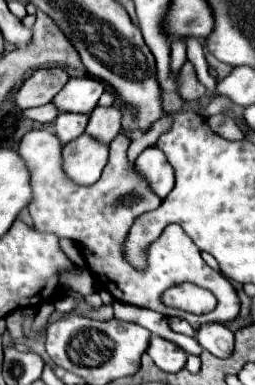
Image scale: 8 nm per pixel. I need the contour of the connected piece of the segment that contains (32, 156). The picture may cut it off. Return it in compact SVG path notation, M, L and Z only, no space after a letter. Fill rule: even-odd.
M35 129L29 131L21 143L19 153L25 159L29 171L31 171L31 185L33 185L33 201L29 205L29 213L33 217L33 223L39 231L55 233L57 237L69 237L79 243L79 251L85 257L85 263L93 277L101 283L103 289L107 289L111 295L115 295L121 303L131 303L135 307L145 307L159 311L167 317L177 315L187 319L195 329L199 329L203 323L217 321L227 323L239 315L239 297L233 289L233 285L223 277L219 271L213 271L203 259L197 245L185 235L185 231L171 223L165 227L161 237L149 247L149 267L145 271L135 271L127 261L123 261L123 241L127 237L127 231L139 215L153 211L161 205L161 199L149 189L147 179L141 177L135 169L135 165L127 159L127 149L131 145L131 137L119 133L110 143L109 163L103 169L103 175L97 183L83 187L73 183L61 167L61 143L55 137L53 129ZM129 193L135 193L137 203L135 205L121 205L121 199ZM179 283L193 283L197 287L209 289L217 297L217 307L211 313L205 315L187 315L185 311L171 309L163 305L161 295Z

